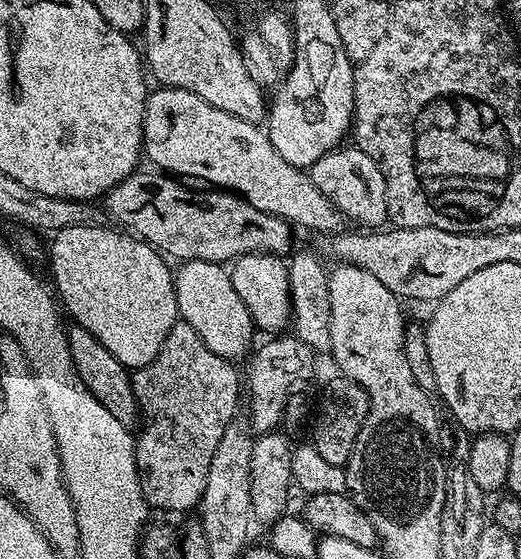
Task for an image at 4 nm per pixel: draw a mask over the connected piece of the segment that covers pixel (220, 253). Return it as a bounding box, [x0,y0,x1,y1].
[103,170,294,264]

